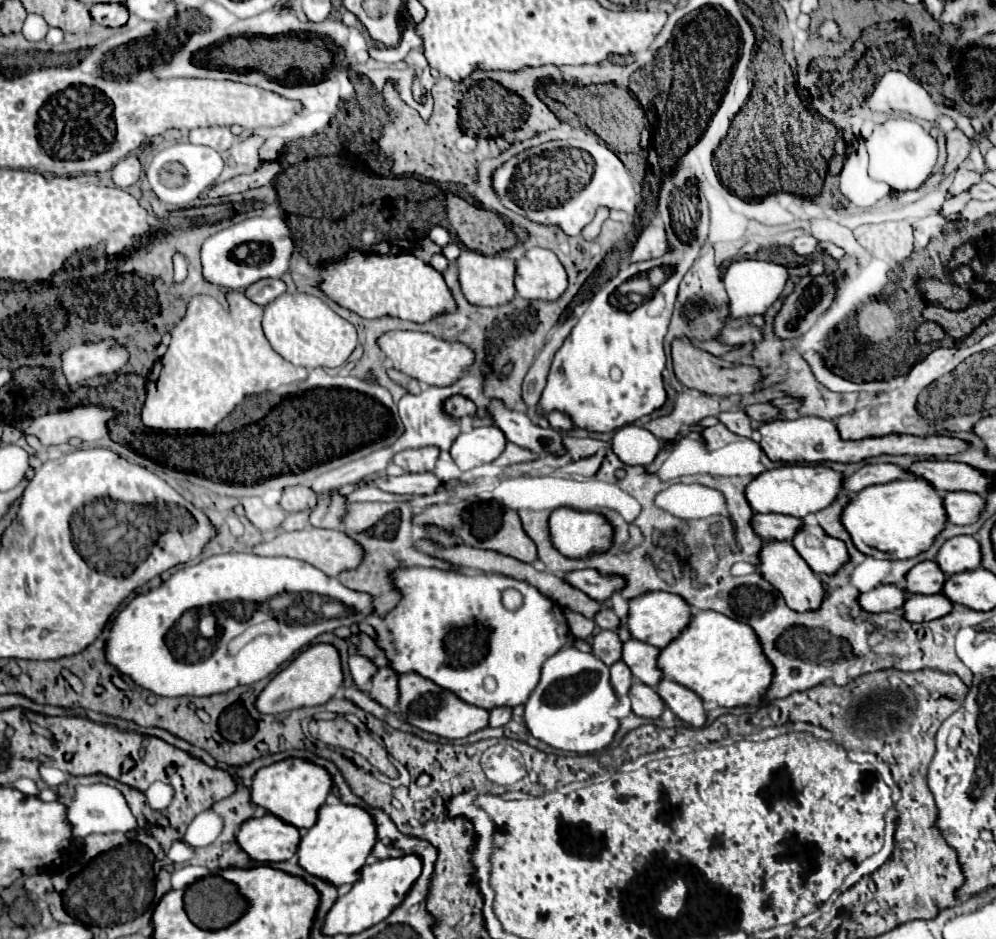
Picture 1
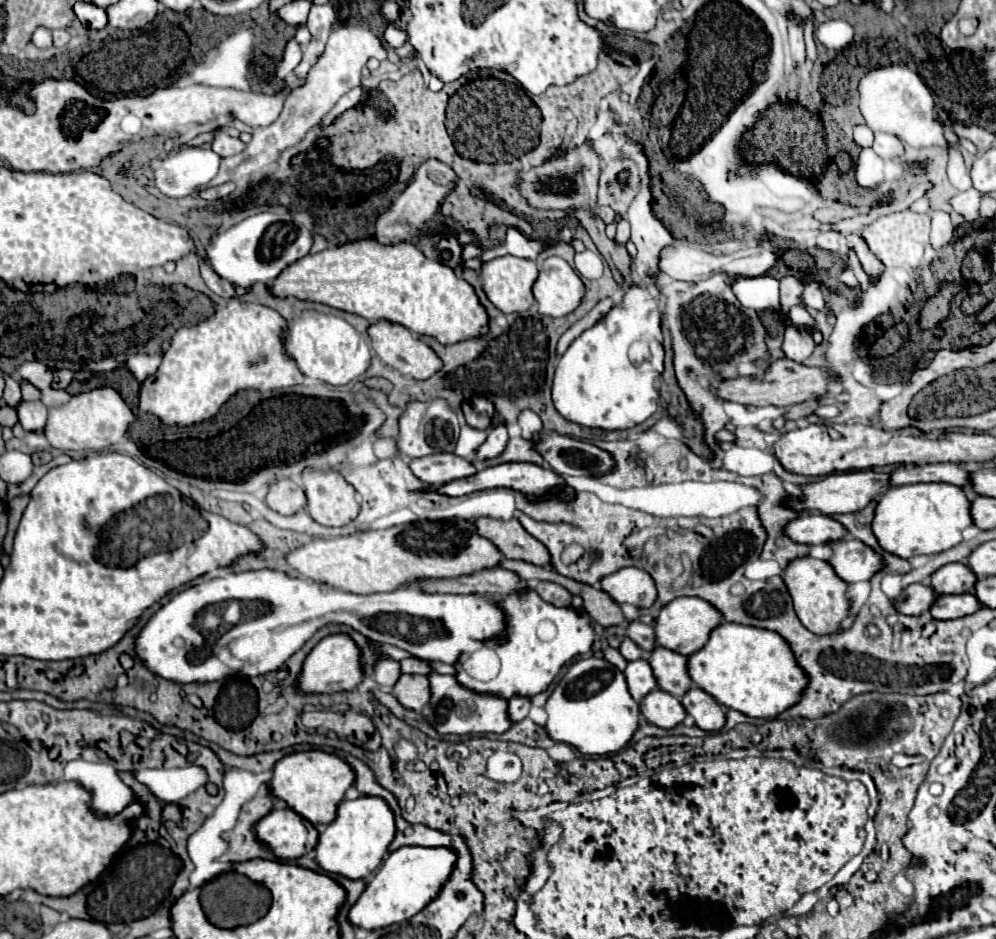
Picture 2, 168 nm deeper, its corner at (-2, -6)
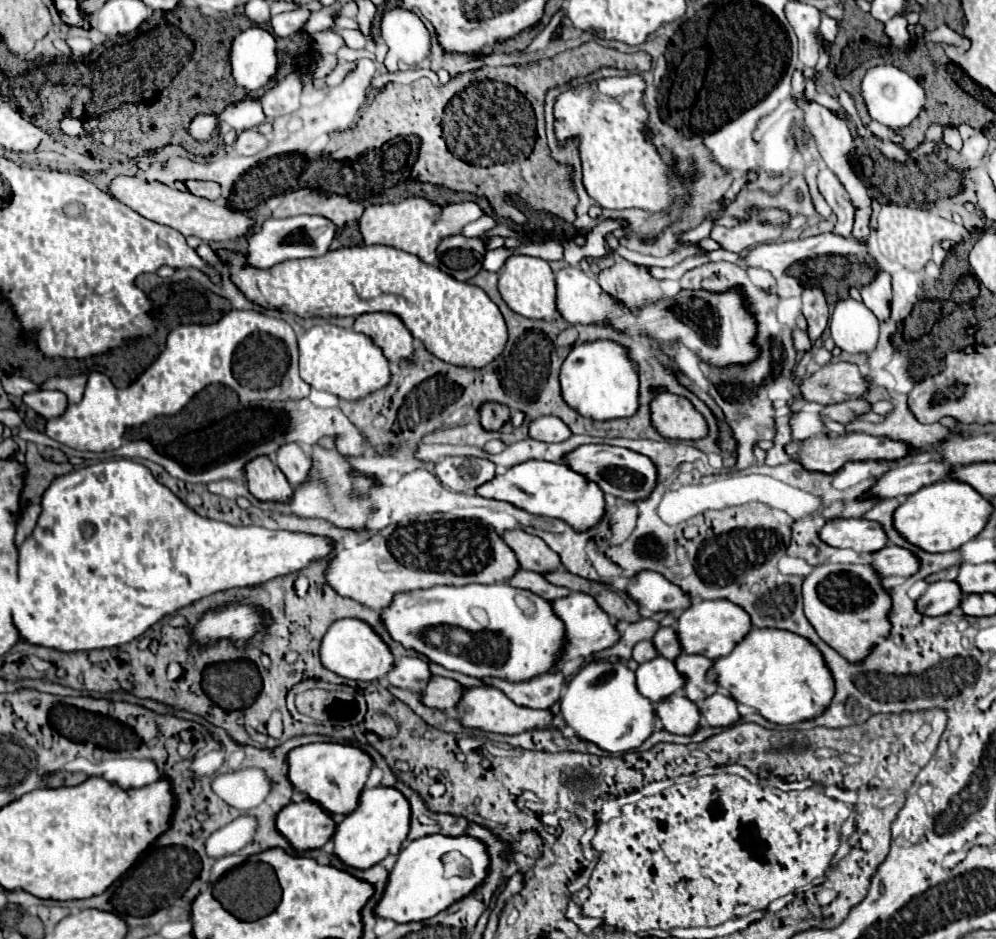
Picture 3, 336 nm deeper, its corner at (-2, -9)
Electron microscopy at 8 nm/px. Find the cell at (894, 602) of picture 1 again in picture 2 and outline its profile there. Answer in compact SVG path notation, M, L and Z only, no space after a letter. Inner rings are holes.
M914 583L908 587L906 595L898 597L894 603L896 603L898 611L904 615L922 615L930 609L930 605L936 601L936 597L938 597L938 593L934 593L934 589L930 589L928 585Z

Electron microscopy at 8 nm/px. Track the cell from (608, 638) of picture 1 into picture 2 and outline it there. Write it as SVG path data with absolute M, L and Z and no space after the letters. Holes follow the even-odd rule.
M624 639L624 643L622 643L622 647L620 647L620 653L624 655L624 659L626 661L636 661L636 659L640 659L640 657L644 657L644 651L632 641L632 639Z

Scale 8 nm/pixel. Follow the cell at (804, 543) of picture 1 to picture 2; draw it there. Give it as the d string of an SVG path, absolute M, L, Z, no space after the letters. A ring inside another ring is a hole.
M856 537L834 541L830 547L834 549L830 565L834 567L836 575L848 583L868 581L886 567L884 557Z

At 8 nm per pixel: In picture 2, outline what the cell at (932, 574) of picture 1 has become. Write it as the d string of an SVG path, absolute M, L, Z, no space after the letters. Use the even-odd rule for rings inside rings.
M964 563L944 565L932 575L932 587L942 595L946 595L946 593L972 593L974 581L978 581L976 573L970 573L970 567Z

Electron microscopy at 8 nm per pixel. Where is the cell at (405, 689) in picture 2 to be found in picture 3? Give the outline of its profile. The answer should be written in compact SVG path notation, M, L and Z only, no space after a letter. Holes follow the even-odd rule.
M432 676L426 688L420 692L420 702L436 710L452 710L458 702L458 692L462 692L462 686L458 682Z

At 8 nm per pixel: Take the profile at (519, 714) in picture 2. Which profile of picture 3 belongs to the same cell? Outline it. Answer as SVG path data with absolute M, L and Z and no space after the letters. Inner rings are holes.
M562 672L554 674L540 674L526 682L508 682L502 678L484 677L481 679L487 685L500 688L514 704L534 710L550 708L562 694Z

